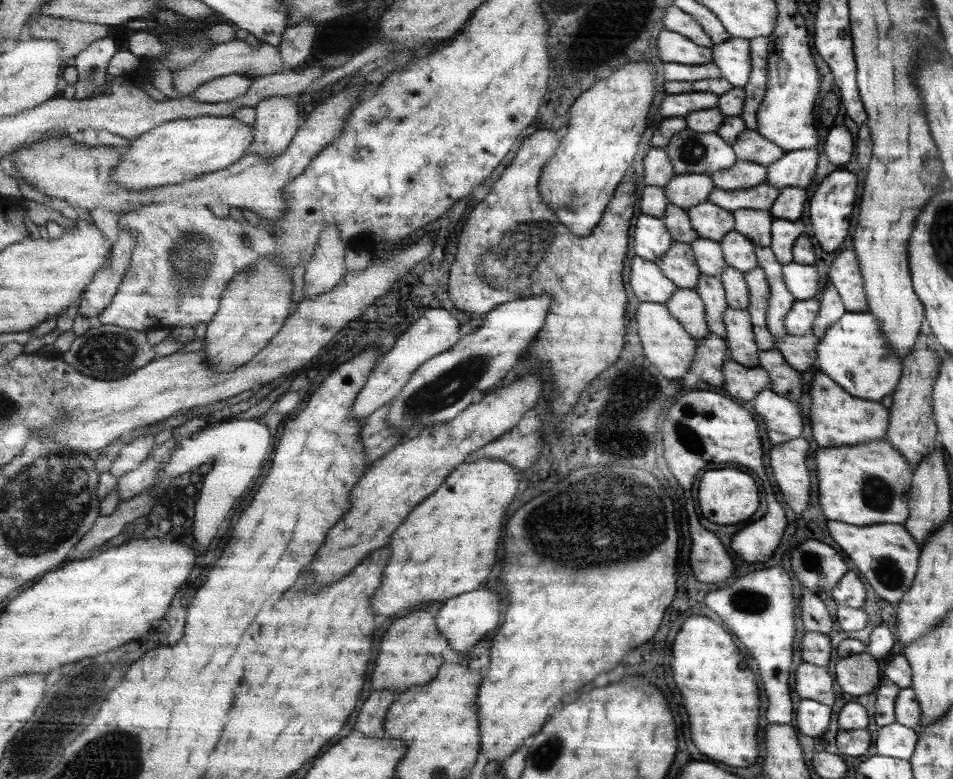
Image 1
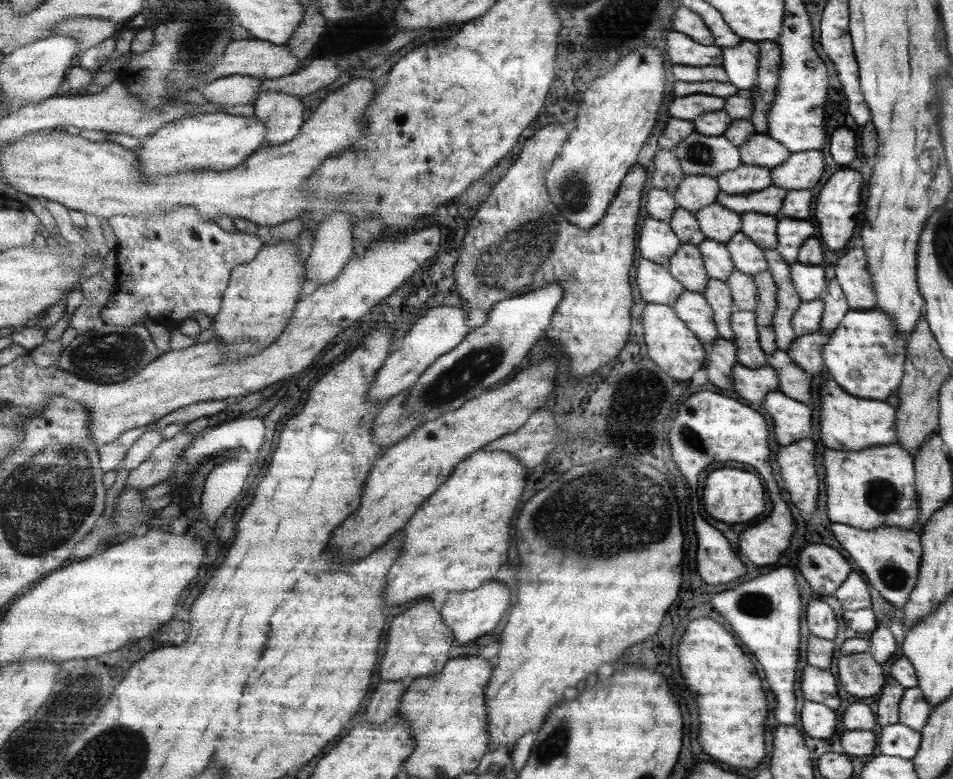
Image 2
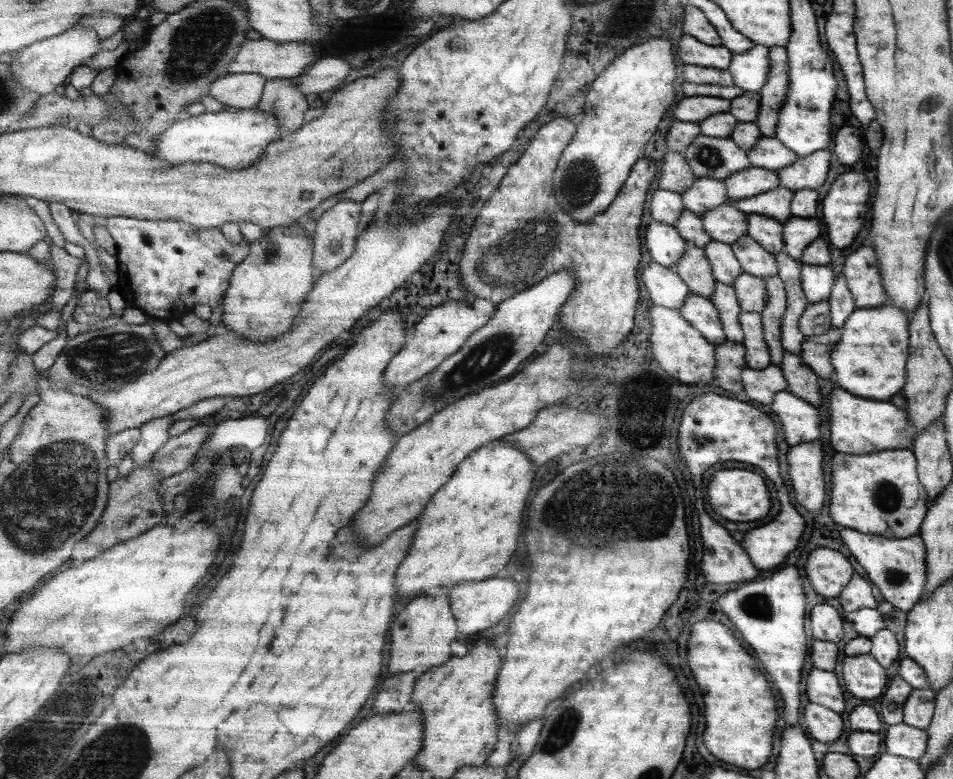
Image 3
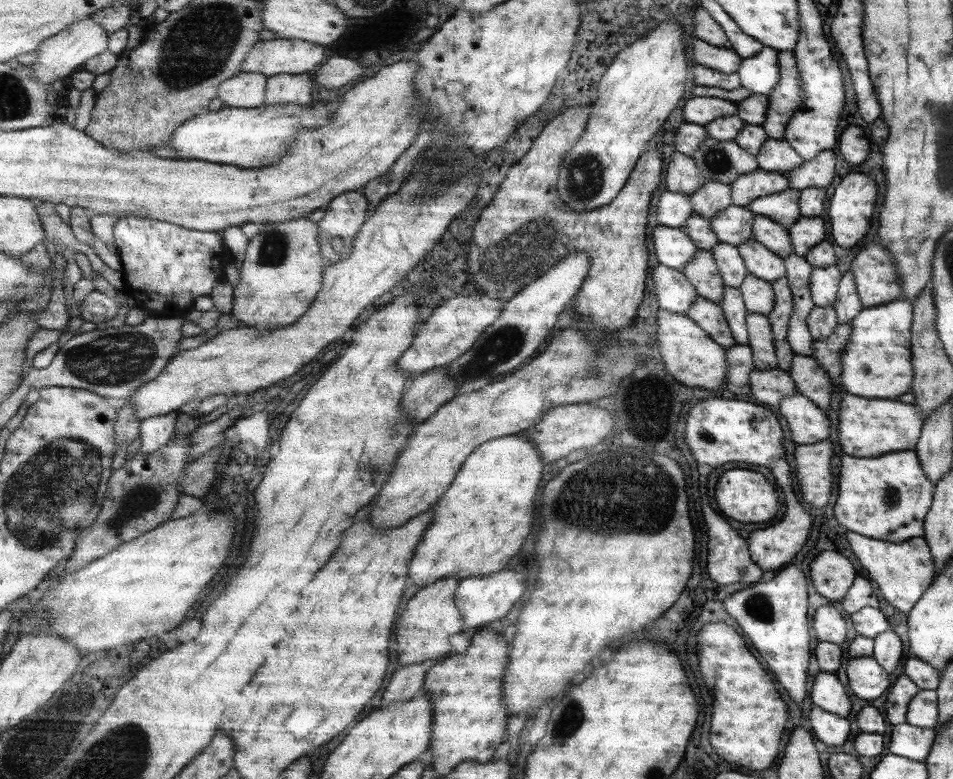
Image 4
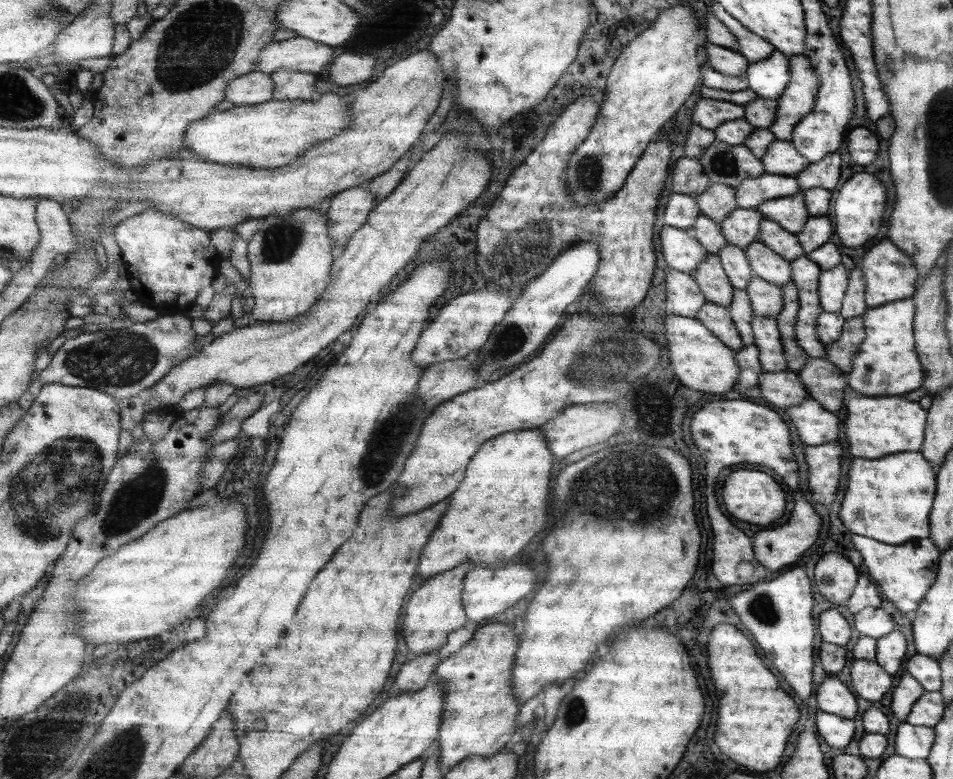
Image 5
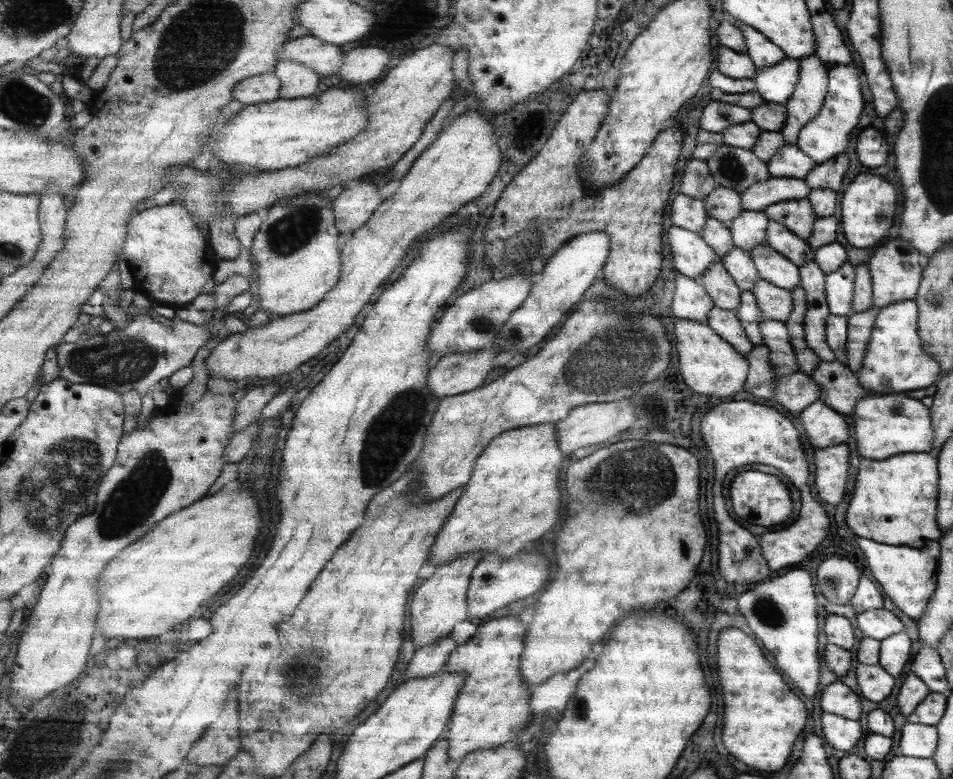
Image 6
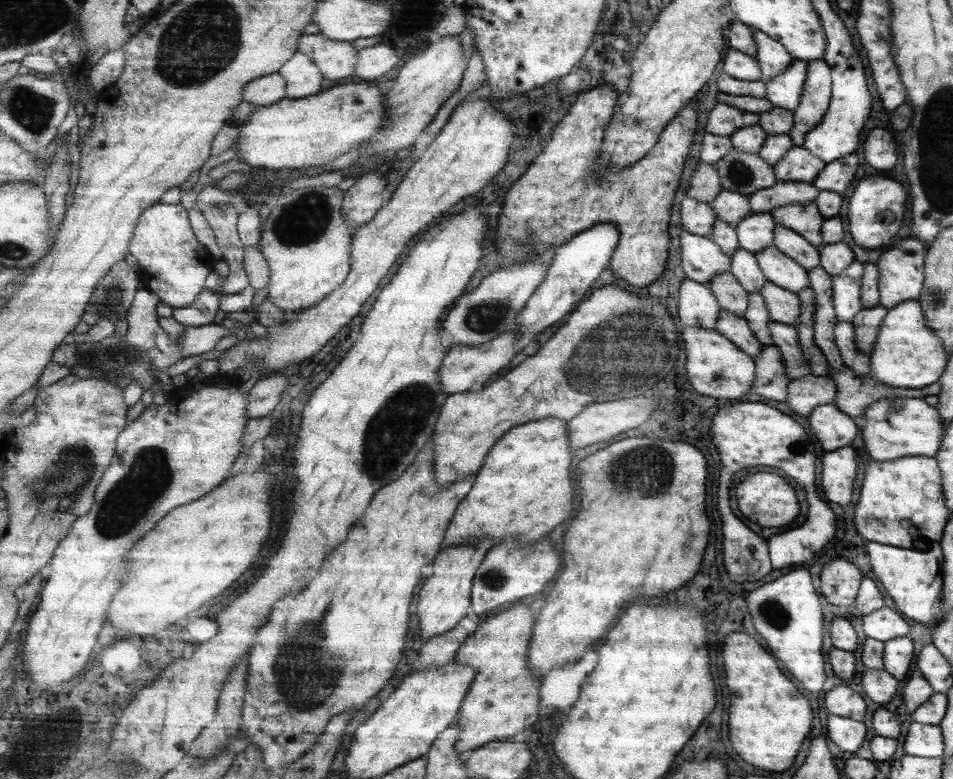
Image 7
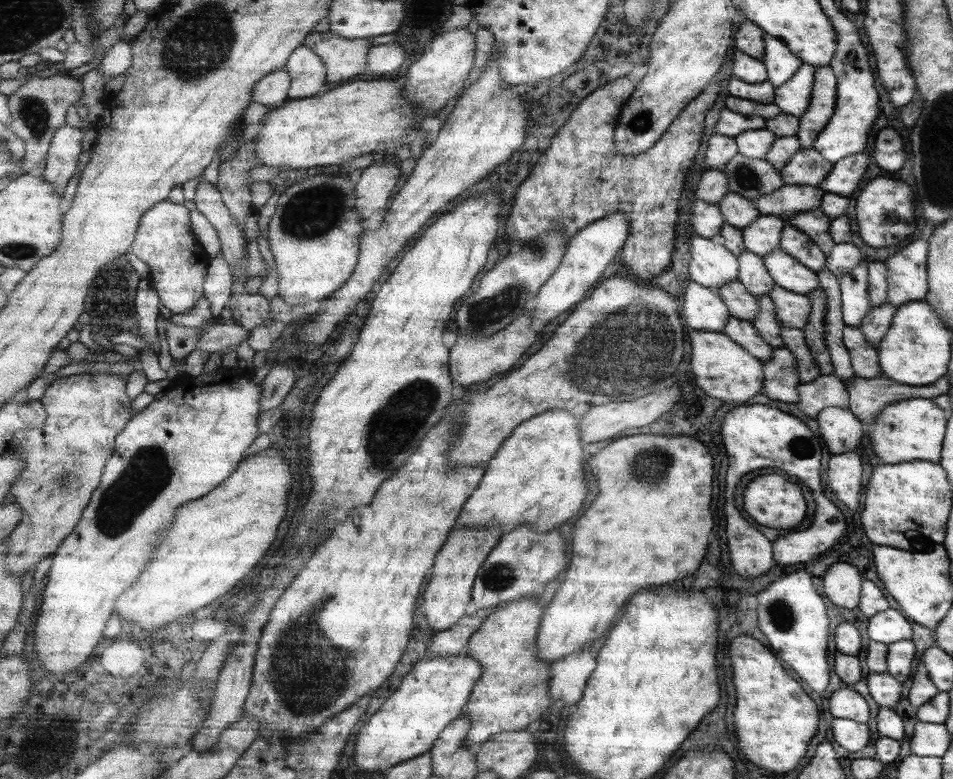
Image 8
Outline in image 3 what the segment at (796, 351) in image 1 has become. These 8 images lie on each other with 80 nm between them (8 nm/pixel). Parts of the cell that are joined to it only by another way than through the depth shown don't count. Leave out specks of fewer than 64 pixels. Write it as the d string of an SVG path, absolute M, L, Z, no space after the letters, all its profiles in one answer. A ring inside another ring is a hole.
M831 327L821 335L804 337L802 353L797 354L819 378L833 379L833 365L830 352L834 344L841 340L841 328Z

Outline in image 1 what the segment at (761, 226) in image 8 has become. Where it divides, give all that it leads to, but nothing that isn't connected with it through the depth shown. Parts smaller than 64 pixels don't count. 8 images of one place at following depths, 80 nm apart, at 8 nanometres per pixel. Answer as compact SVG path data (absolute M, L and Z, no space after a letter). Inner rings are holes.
M708 200L688 208L685 212L695 232L701 238L719 243L730 230L734 230L732 213Z

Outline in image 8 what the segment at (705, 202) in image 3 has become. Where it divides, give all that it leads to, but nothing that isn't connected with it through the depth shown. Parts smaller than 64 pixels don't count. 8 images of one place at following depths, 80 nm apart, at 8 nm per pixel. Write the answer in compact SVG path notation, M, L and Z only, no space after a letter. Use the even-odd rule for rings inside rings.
M728 192L717 204L724 222L741 230L760 216L757 206L744 196Z

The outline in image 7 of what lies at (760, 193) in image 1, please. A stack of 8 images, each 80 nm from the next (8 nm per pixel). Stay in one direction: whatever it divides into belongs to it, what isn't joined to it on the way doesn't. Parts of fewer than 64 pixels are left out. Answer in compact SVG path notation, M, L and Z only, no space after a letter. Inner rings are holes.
M813 203L792 204L773 209L769 214L775 219L777 225L788 227L808 239L818 250L825 244L822 241L821 225L824 218Z

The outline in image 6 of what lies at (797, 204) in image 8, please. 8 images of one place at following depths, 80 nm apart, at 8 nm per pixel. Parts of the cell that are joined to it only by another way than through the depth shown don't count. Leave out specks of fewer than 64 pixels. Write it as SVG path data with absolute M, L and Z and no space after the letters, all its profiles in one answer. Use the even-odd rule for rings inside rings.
M773 178L756 182L740 193L744 210L763 211L770 204L807 198L812 189L803 179Z

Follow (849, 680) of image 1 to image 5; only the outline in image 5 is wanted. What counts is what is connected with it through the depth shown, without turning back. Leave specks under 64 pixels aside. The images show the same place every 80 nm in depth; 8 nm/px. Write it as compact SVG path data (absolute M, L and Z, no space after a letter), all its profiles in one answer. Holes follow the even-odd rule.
M853 660L850 677L855 695L869 702L881 700L883 694L891 687L892 676L875 661Z

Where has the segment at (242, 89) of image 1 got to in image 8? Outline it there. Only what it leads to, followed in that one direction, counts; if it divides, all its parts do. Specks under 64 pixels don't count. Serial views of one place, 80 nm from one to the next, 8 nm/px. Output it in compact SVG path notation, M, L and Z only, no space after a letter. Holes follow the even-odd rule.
M286 66L269 73L254 88L254 100L269 109L282 105L290 99L292 80L293 77L286 71Z

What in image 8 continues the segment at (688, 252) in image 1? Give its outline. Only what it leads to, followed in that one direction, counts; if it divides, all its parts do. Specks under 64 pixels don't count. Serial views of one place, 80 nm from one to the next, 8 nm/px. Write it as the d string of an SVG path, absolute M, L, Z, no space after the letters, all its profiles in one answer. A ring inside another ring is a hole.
M737 279L719 286L716 291L728 307L730 316L750 323L756 318L760 310L758 300Z

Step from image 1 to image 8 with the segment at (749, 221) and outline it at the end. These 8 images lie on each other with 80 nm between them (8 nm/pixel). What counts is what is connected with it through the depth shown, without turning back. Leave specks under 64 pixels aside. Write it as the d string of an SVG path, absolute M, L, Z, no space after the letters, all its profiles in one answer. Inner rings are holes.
M784 225L779 249L792 255L808 270L817 272L825 269L825 254L805 233L791 225Z

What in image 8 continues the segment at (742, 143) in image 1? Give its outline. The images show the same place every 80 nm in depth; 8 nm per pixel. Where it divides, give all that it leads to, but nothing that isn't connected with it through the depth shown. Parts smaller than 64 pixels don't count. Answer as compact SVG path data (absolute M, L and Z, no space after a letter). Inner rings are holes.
M799 149L780 170L784 184L807 185L819 187L821 181L830 174L832 169L832 162L825 160L815 149Z

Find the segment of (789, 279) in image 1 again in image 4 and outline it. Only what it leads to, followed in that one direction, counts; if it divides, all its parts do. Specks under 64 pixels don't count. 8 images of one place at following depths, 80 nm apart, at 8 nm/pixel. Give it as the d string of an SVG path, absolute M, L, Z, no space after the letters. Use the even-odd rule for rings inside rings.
M832 265L810 268L810 291L817 307L832 306L836 300L840 280L843 274Z

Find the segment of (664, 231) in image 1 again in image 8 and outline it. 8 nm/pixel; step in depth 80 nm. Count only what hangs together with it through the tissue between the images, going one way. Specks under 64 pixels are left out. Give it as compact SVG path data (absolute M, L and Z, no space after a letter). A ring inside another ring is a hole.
M694 234L690 238L690 255L687 270L691 281L716 291L719 286L738 280L737 256L725 246Z

